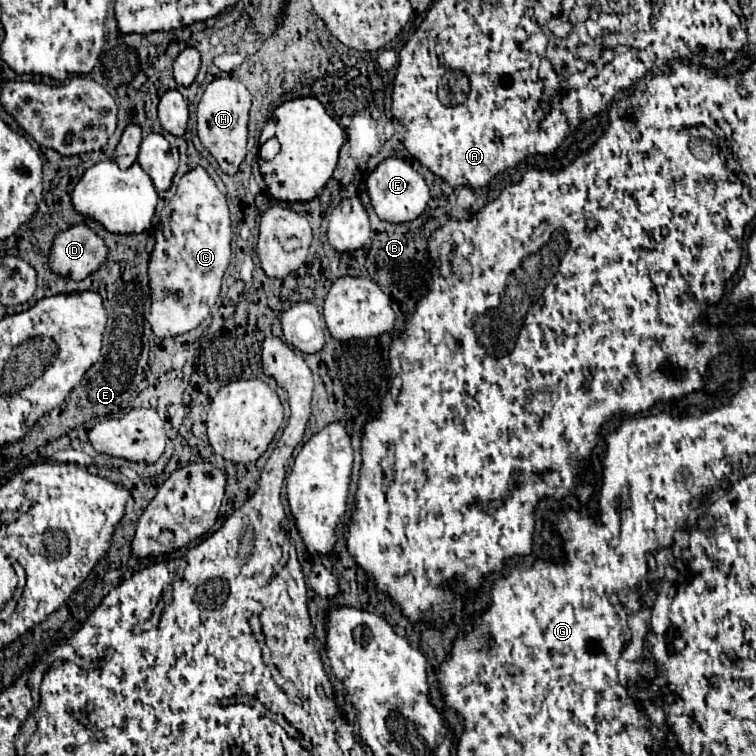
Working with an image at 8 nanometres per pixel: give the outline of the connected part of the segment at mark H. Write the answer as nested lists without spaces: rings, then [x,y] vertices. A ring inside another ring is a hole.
[[[217,78],[213,80],[197,106],[197,132],[203,146],[213,154],[219,162],[221,170],[227,174],[235,174],[239,164],[245,160],[247,152],[247,116],[251,108],[251,94],[237,78]]]

